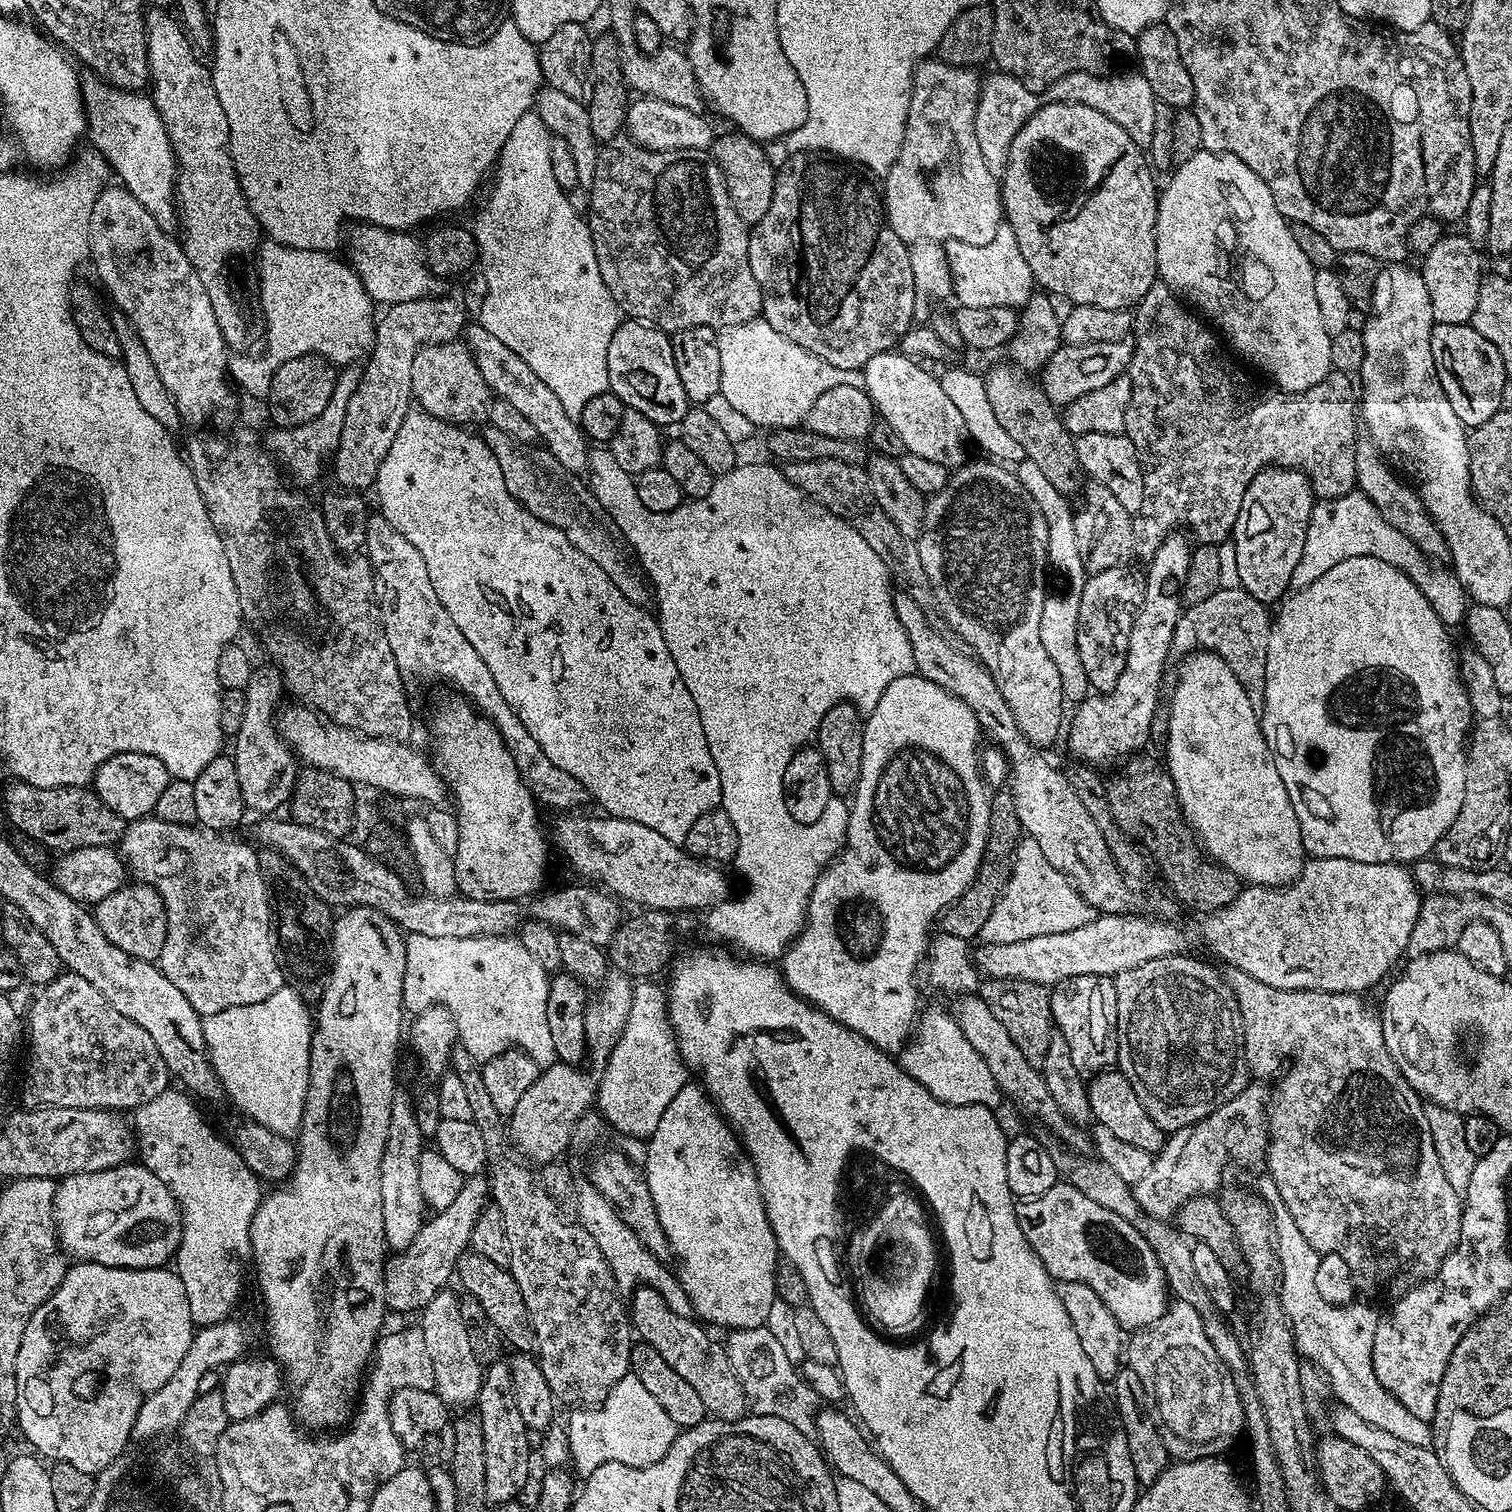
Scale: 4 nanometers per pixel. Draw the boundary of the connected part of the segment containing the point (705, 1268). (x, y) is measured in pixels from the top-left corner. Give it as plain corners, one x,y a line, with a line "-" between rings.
695,1083
685,1084
682,1090
678,1090
678,1094
674,1094
674,1102
670,1102
670,1106
666,1106
666,1114
662,1114
662,1119
658,1121
658,1130
654,1130
654,1134
647,1137
646,1155
642,1161
644,1179
648,1182
650,1198
654,1198
654,1210
658,1214
658,1222
668,1239
671,1255
674,1260
676,1256
677,1262
680,1263
680,1268
678,1267
680,1284
690,1298
693,1313
709,1325
721,1324
724,1330
762,1328
765,1327
767,1322
767,1314
770,1313
771,1303
777,1299
775,1272
778,1265
778,1249
774,1238
774,1230
768,1221
766,1206
760,1193
760,1183
756,1177
751,1156
744,1149
743,1144
740,1143
740,1138
736,1135
732,1125
720,1115
720,1109
712,1103
712,1097
699,1083
696,1083
697,1085

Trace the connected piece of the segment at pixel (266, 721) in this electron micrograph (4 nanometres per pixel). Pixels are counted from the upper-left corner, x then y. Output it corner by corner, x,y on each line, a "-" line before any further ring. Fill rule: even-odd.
257,667
252,673
248,687
244,689
246,714
242,726
234,737
236,749
230,752
234,766
238,770
238,786
242,790
245,809
249,813
276,814
280,807
287,805
289,793
298,775
298,762
284,737
278,731
277,716
281,707
280,695
285,695
284,678
279,668
-
280,704
280,705
279,705
-
277,707
277,708
276,708
-
296,768
296,769
295,769

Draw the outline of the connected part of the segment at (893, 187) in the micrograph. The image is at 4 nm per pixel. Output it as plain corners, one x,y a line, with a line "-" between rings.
925,58
917,64
916,72
912,76
910,110
906,118
906,130
902,138
900,153
896,161
888,167
888,171
883,177
883,180
885,179
884,184
882,180
882,195
884,197
884,210
888,214
888,225
894,230
894,234
898,234
898,238
902,238
904,243
909,246
915,246
921,242
945,242
944,240
957,240
960,246
970,248
986,246
986,242
990,242
990,238
994,238
994,234
1002,222
1004,203
1000,200
1000,180
990,170
990,166
986,166
986,162
982,158
982,150
978,150
978,138
974,134
974,114
978,106
982,80
979,75
976,77
972,72
975,71
968,66
950,64
939,58

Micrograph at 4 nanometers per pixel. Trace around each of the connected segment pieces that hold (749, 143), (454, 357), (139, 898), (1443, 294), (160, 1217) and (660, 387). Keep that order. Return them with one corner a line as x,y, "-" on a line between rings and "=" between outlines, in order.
728,130
715,137
710,149
711,159
718,162
718,166
724,175
726,190
734,202
734,210
742,218
746,225
756,224
762,218
766,218
766,210
770,210
770,198
774,198
774,186
776,185
777,169
772,168
772,160
763,143
759,140
751,140
747,134
739,130
=
463,342
428,344
424,348
419,348
410,373
410,382
412,383
412,399
418,405
419,411
428,412
434,418
457,426
473,426
472,424
478,423
479,420
487,421
488,405
493,395
486,386
467,344
=
139,882
129,883
94,905
94,915
102,934
114,942
118,950
126,950
126,954
139,960
159,961
162,946
166,946
168,919
164,899
154,888
=
1444,234
1434,250
1422,258
1426,294
1430,296
1430,310
1435,323
1467,324
1471,321
1474,306
1478,304
1478,286
1482,275
1480,252
1481,249
1463,234
=
129,1162
108,1170
79,1172
63,1177
56,1185
54,1214
60,1247
69,1257
76,1256
72,1258
111,1268
165,1267
175,1257
184,1229
184,1219
174,1194
162,1182
162,1178
158,1178
140,1162
=
625,319
614,330
610,346
606,350
608,387
614,395
622,398
625,409
646,414
650,422
658,426
679,425
689,410
686,390
678,379
678,366
674,366
674,350
669,333
645,324
643,320

